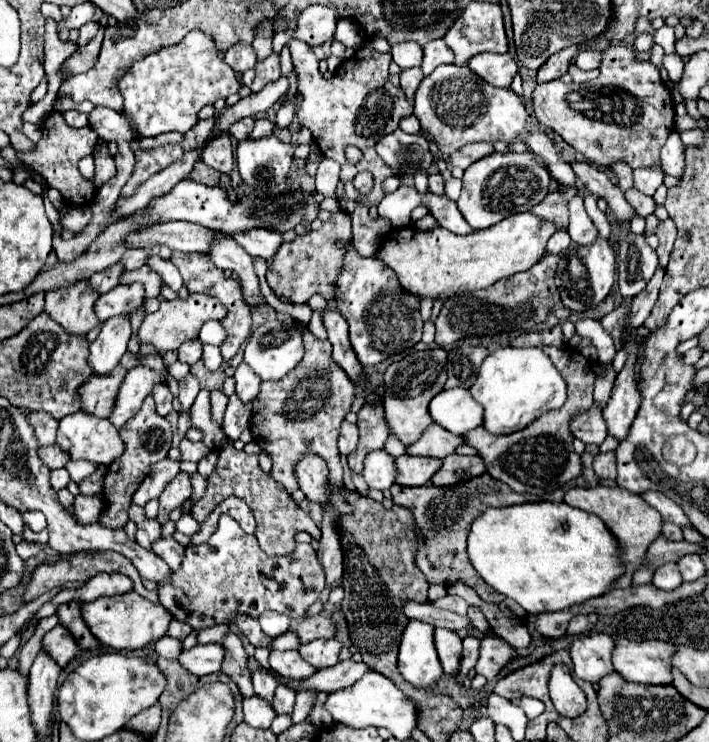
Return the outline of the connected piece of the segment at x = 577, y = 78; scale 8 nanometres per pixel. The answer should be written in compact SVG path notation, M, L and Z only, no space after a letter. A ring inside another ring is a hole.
M569 66L569 74L571 74L571 78L573 78L575 84L585 84L585 82L589 82L589 80L595 80L595 78L599 76L599 70L589 70L589 72L585 72L585 70L579 70L579 68L575 68L575 66Z

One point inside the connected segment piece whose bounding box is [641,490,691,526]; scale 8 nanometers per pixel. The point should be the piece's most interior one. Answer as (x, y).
(667, 508)

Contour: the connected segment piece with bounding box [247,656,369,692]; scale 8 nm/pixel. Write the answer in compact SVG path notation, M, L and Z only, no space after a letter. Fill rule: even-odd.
M253 656L247 658L247 668L249 668L251 674L253 674L253 670L265 670L267 674L273 674L273 678L275 678L279 684L285 682L285 684L291 686L295 692L301 692L301 690L333 692L333 690L351 686L353 682L357 682L357 680L369 670L363 662L345 660L345 662L337 662L335 666L317 670L317 674L313 674L313 678L305 678L305 682L297 682L297 680L293 680L293 678L281 678L281 674L273 672L273 670L269 670L269 668L263 668Z

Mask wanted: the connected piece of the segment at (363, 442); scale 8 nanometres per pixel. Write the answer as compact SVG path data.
M381 396L377 402L365 402L357 416L359 416L359 420L357 420L359 444L347 456L347 462L349 462L351 470L361 472L363 458L373 450L381 450L387 436L389 436L389 428L387 428L387 422L383 418L383 410L381 410Z

